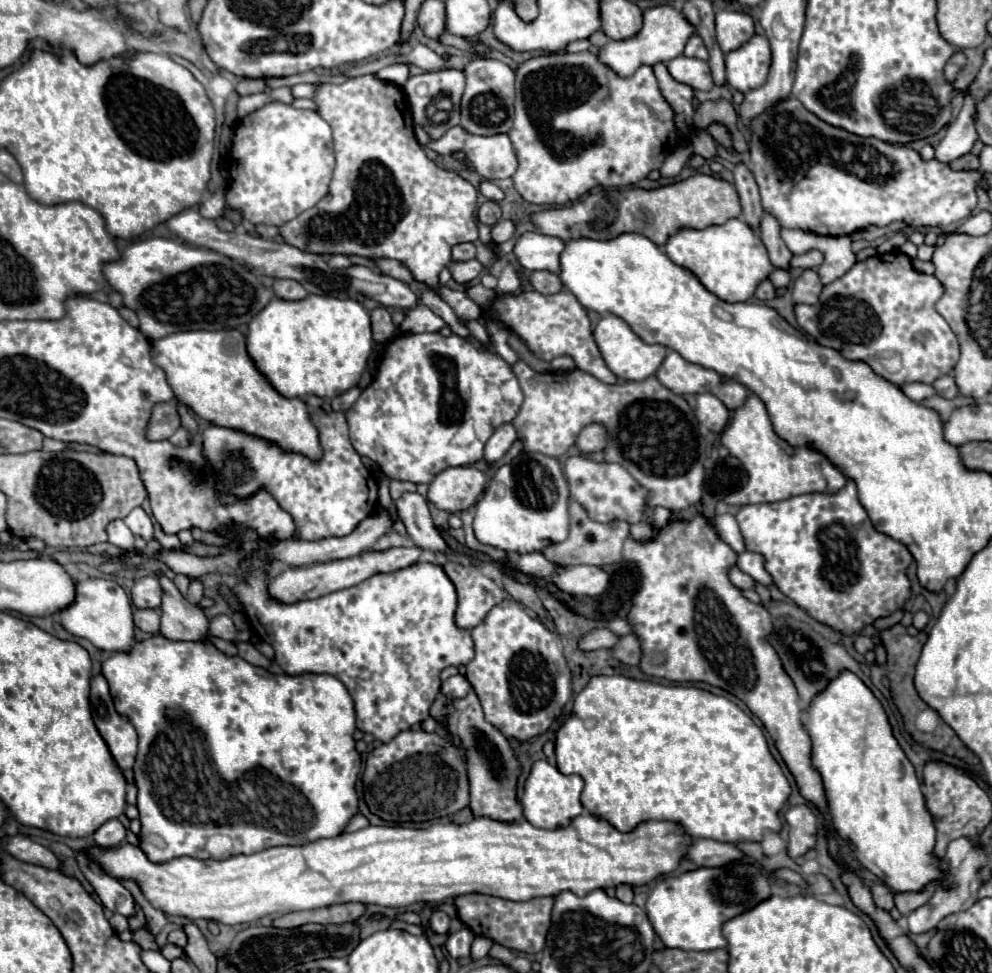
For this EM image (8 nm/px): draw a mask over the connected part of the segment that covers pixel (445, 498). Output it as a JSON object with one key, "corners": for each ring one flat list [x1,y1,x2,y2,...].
{"corners":[[446,467,440,471,430,487,428,501,438,509,456,513,470,509,486,489,486,475,476,467]]}

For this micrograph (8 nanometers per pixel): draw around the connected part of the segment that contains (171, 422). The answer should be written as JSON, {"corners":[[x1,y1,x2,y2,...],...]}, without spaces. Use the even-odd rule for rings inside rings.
{"corners":[[158,403,152,407,152,415,146,427,148,441,162,441,172,437,172,433,180,427,180,415,174,403]]}

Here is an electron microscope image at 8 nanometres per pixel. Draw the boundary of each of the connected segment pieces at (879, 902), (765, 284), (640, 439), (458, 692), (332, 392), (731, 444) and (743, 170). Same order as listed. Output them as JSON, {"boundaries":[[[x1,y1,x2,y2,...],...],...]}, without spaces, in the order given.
{"boundaries":[[[880,881,874,883,870,887,870,893,872,893,872,899,874,899,876,907,880,907,884,911,890,911,894,907,894,895,892,895,892,891,884,883,880,883]],[[764,279,764,281,756,287,756,291,754,291,754,297,760,299,760,301,768,301,768,299,772,299,774,295,776,295,776,289,774,289,774,285,772,285,768,279]],[[516,361,512,365,514,375,520,381,524,391,524,401,520,405,518,415,512,425,516,427,518,439,522,443,522,451,526,453,542,453,548,457,562,457,574,445,578,433,590,425,598,423,606,427,608,443,604,447,604,463,620,463,646,491,648,507,668,507,672,513,686,509,700,501,702,497,702,481,704,481,704,461,706,461,706,441,698,433,698,421,692,407,686,403,682,395,672,393,664,387,654,375,644,381,624,381,624,383,602,383,590,373,580,369,566,373,538,373,530,369,524,361]],[[454,675,442,683,440,693,446,699,464,699,464,695,468,695,468,687,470,687,470,683,464,675]],[[308,295,300,301,272,299,272,303,268,303,268,307,264,307,256,319,252,319,246,341,248,353,254,359,256,367,268,377,278,393,284,397,316,395,322,399,332,399,358,385,374,345,368,311,354,299,336,299,324,295]],[[750,393,742,407,734,409,728,427,722,431,720,443,730,451,730,455,738,457,748,471,748,483,744,485,744,489,728,495,726,503,774,503,784,501,792,495,804,495,814,491,834,493,846,485,844,473,836,465,832,465,826,455,808,445,792,447,774,433,766,407,756,393]],[[738,163,732,173,734,173,736,191,738,191,740,201,742,201,742,219,754,231,758,231,760,229,760,219,762,219,762,205,760,205,760,193,758,193,754,175,744,163]]]}

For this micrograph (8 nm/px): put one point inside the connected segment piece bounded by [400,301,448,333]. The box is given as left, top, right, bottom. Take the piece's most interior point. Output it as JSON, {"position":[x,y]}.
{"position":[421,319]}

